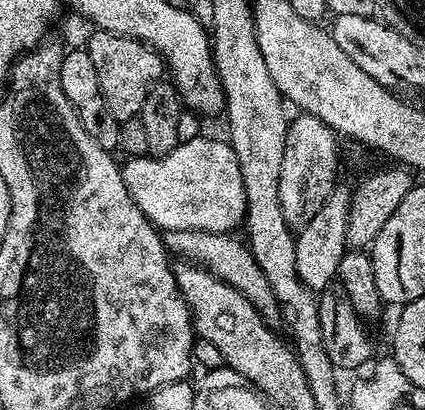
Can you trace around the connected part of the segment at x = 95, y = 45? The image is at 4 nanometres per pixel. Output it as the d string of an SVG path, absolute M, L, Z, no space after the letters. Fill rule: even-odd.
M100 30L92 33L94 36L87 43L87 50L91 54L91 63L95 66L95 74L99 74L99 90L103 90L103 98L107 98L107 107L115 118L125 121L136 117L143 106L143 98L147 98L147 90L151 90L153 84L162 79L163 61L153 49L141 43L139 40L132 40L130 36L120 36L114 32L102 32Z

